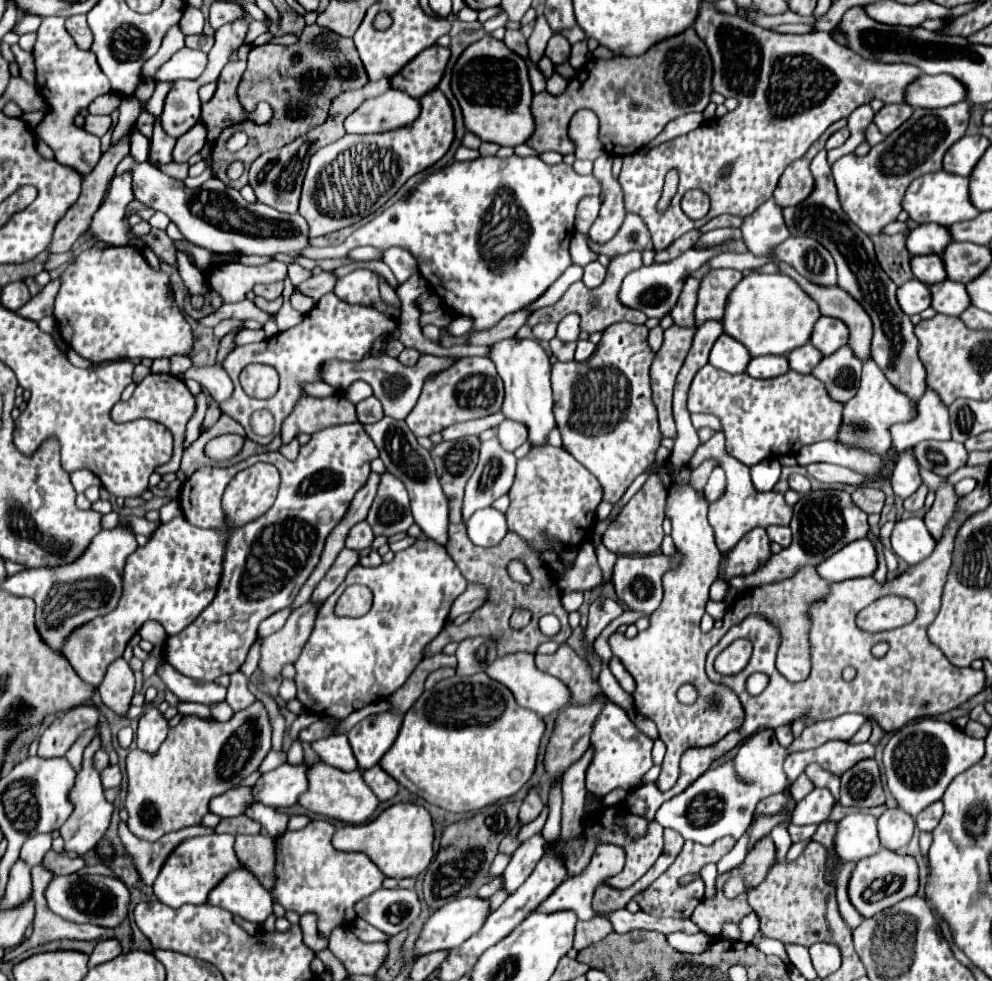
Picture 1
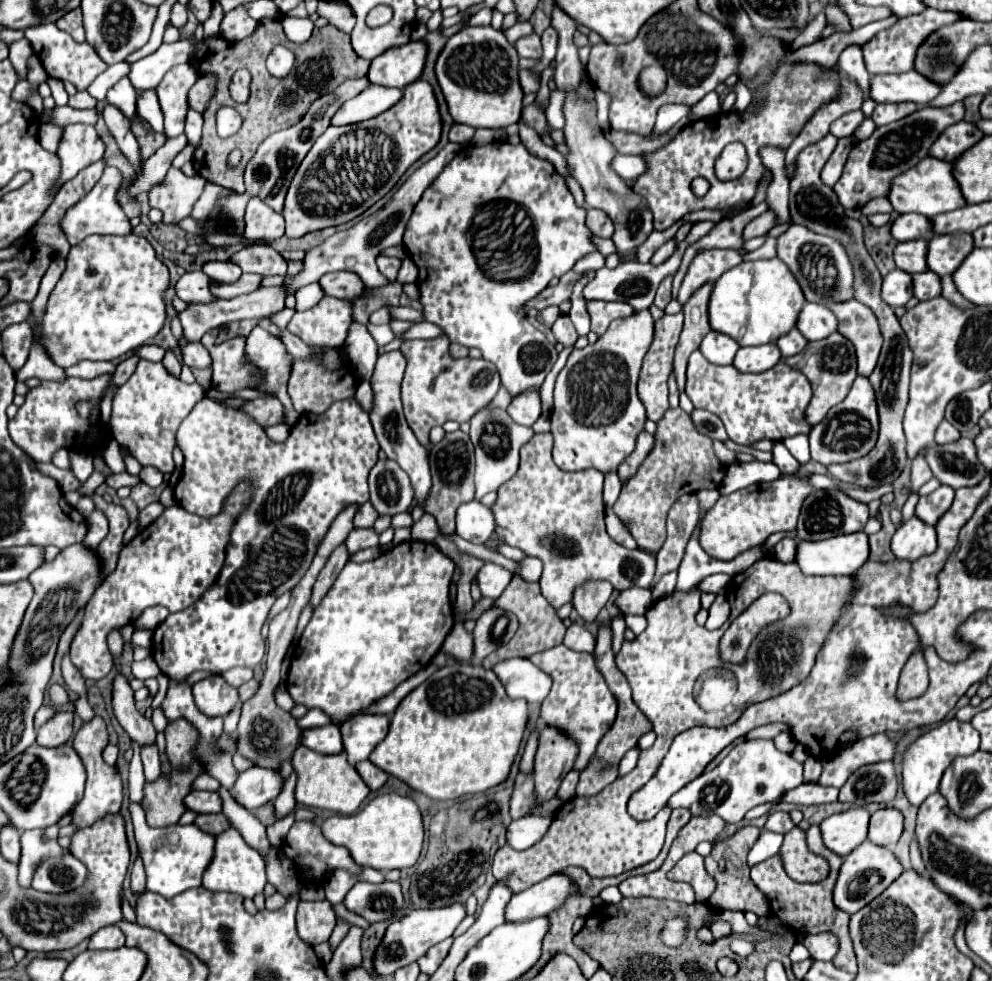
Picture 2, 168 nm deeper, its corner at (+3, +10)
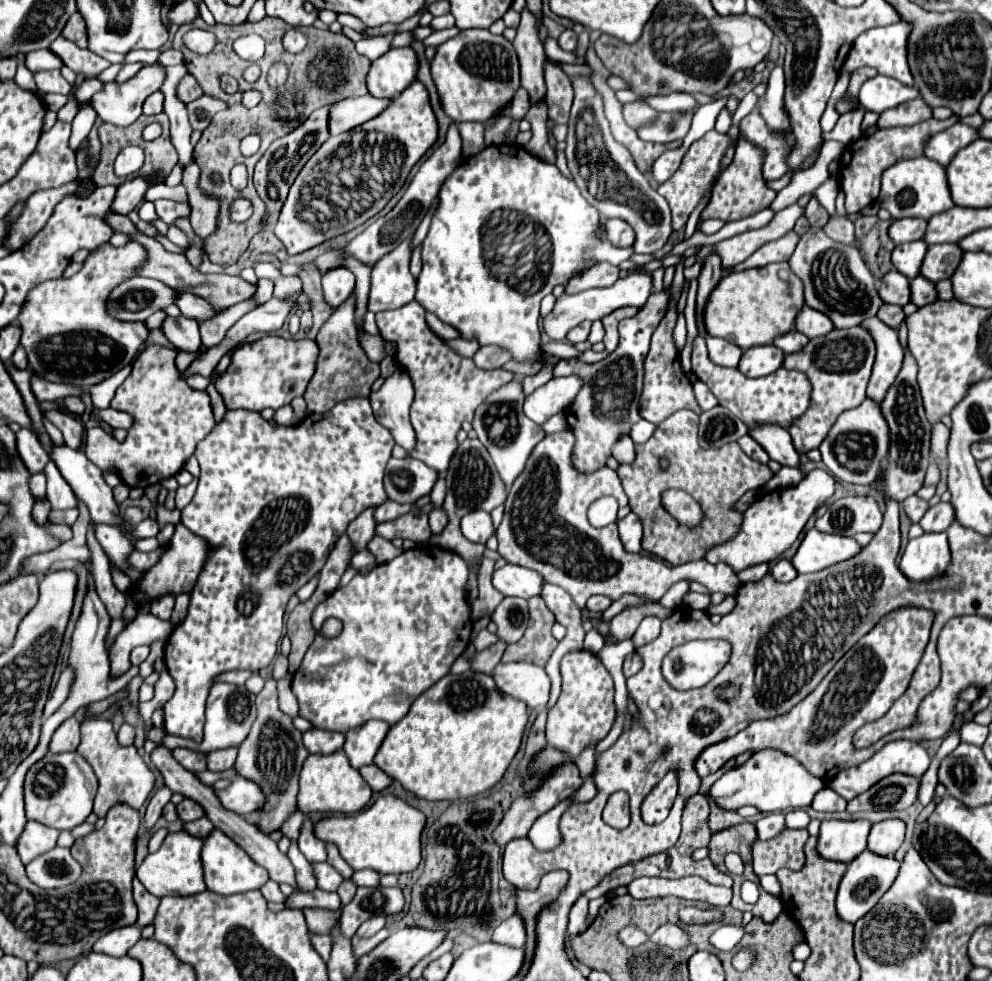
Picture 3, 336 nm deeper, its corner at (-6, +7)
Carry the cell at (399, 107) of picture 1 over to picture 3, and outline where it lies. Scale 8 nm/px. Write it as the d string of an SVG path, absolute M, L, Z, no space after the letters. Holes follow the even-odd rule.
M363 95L355 99L339 101L329 115L329 131L331 135L339 135L351 131L353 127L375 119L389 107L391 99L377 99L373 95Z

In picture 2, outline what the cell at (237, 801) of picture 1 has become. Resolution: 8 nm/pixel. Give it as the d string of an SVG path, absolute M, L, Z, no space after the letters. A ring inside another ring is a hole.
M190 792L184 798L184 804L188 804L188 810L196 814L222 812L222 800L216 792Z

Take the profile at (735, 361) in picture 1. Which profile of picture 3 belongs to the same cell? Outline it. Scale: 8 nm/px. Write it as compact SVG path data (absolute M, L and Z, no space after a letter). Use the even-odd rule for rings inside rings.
M707 337L707 349L709 349L709 359L721 367L737 367L743 351L719 337Z

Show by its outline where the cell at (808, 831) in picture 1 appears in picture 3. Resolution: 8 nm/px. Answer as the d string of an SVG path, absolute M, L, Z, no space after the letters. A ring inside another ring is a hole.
M771 813L767 817L761 817L757 823L757 833L759 833L759 839L761 841L767 841L767 839L773 839L773 837L779 837L787 825L785 825L785 815L783 813Z

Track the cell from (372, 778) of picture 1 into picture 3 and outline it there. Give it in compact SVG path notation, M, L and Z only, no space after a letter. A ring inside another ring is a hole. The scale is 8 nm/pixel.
M365 765L365 767L361 767L359 769L359 773L361 773L361 777L371 785L371 789L373 791L383 791L383 789L387 789L389 785L391 785L391 777L389 775L385 775L379 767L375 767L375 765Z

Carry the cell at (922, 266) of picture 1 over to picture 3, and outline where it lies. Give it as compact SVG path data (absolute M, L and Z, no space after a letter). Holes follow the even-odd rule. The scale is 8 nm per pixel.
M913 241L913 243L905 243L905 245L897 245L893 251L893 265L897 267L899 273L913 279L921 273L925 253L927 253L925 241Z

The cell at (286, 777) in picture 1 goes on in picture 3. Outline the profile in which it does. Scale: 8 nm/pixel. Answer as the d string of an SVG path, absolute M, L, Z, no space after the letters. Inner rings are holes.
M243 777L235 779L227 789L217 791L217 797L221 799L221 803L227 809L231 809L239 815L247 815L251 811L257 811L267 801L261 787L255 781L249 781L249 779L243 779Z

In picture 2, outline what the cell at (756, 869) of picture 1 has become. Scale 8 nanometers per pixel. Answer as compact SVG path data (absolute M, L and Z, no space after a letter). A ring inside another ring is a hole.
M744 826L740 828L736 834L724 838L724 840L718 840L716 846L712 846L712 852L710 856L706 858L706 870L716 878L718 886L714 890L714 894L708 898L708 904L710 906L716 906L716 908L722 908L722 910L740 910L740 912L754 912L756 916L768 916L768 898L756 888L756 884L752 884L752 878L750 878L750 868L746 864L746 856L748 856L748 850L752 848L752 844L756 842L756 838L760 836L760 830L754 828L754 826ZM724 858L726 860L726 868L720 870L718 868L718 860Z

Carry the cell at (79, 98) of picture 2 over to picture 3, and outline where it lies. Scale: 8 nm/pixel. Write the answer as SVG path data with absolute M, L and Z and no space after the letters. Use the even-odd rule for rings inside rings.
M71 99L59 113L57 113L57 117L59 119L63 119L63 121L67 121L67 123L71 123L73 121L73 117L79 113L79 105L81 105L81 101L77 101L77 99Z

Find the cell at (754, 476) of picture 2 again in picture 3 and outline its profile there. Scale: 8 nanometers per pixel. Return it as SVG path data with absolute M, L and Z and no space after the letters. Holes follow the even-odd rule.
M781 467L781 469L779 469L763 487L765 487L767 491L775 491L775 489L781 489L781 487L797 485L801 479L803 479L803 471L801 471L801 469Z

